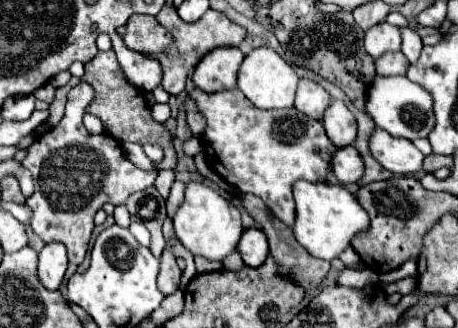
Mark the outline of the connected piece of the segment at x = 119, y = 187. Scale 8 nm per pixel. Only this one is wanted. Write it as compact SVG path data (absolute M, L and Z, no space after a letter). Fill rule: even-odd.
M85 82L77 84L69 92L63 120L45 134L39 134L29 146L25 160L21 162L27 170L31 170L35 180L35 194L27 200L27 206L33 212L33 218L29 222L31 230L43 242L63 242L69 252L69 262L77 266L85 258L95 212L105 202L111 202L115 206L125 204L133 192L153 186L157 178L157 174L139 170L131 160L127 160L115 138L107 134L93 136L85 130L81 118L91 100L93 88Z

